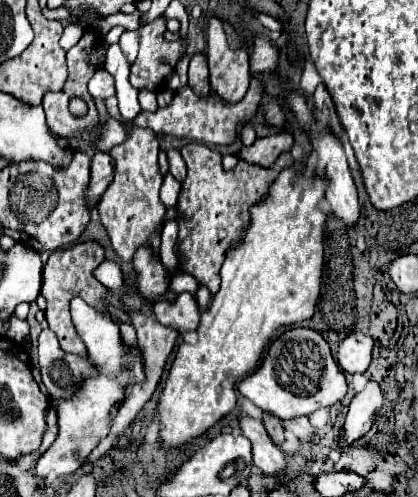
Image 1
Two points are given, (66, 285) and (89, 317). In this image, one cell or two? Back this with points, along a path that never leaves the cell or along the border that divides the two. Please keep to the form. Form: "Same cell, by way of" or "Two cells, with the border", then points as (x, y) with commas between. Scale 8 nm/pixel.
Two cells, with the border (89, 359), (86, 344), (78, 335), (77, 329), (73, 324), (70, 311), (71, 300), (81, 297), (89, 306), (96, 308), (97, 312), (109, 315)

